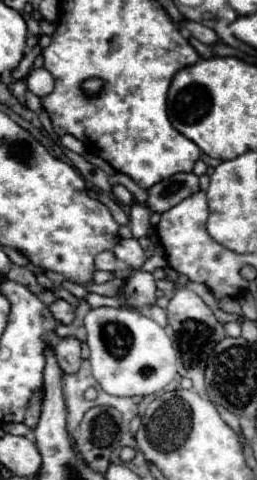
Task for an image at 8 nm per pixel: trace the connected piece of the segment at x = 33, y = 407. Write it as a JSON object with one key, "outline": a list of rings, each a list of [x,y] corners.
{"outline":[[[38,391],[34,397],[32,397],[32,403],[30,403],[30,407],[28,407],[28,413],[26,413],[26,425],[28,427],[36,427],[36,423],[38,423],[38,417],[40,417],[40,403],[42,403],[42,397],[44,397],[44,393],[42,391]]]}

